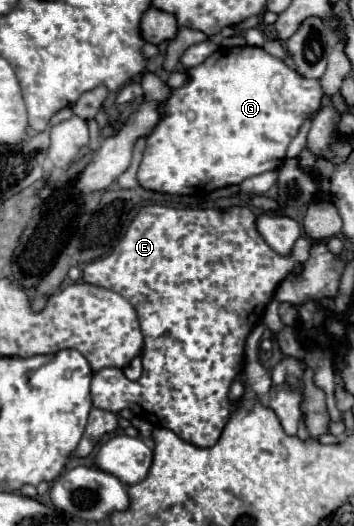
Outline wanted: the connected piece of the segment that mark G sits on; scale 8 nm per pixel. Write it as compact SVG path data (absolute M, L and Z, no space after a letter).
M244 45L244 47L224 47L224 49L218 49L216 53L212 53L206 61L202 61L200 65L192 67L192 69L186 69L186 73L190 75L188 83L180 89L174 89L172 91L172 97L166 105L166 115L164 119L158 123L158 127L148 135L148 141L146 141L146 151L144 151L144 157L142 157L142 163L140 163L140 169L138 169L138 183L144 187L144 189L150 189L150 191L160 191L160 193L168 193L168 195L208 195L216 189L222 189L222 187L230 187L230 185L238 185L242 183L244 179L248 177L256 177L260 173L266 173L266 171L278 171L282 165L284 165L284 157L286 157L286 149L290 145L290 141L298 135L298 129L300 125L304 123L306 117L312 117L318 109L320 109L320 103L322 103L322 87L320 87L320 81L318 79L302 79L296 75L296 71L292 71L284 59L280 57L274 57L274 55L268 55L262 47L250 47L250 45Z

